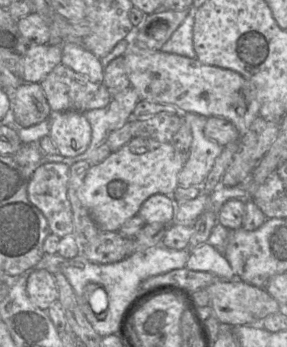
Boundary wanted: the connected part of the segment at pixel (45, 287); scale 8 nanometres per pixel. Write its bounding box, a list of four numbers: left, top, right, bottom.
[26,269,59,310]

